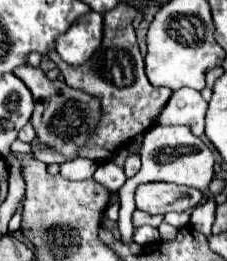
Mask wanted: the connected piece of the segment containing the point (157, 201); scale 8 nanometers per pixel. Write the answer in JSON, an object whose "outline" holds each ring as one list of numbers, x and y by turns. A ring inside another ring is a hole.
{"outline":[[149,182,139,184,135,192,137,208,149,214,167,214,167,212,191,212,203,198,201,190,189,186,177,186,167,182]]}

